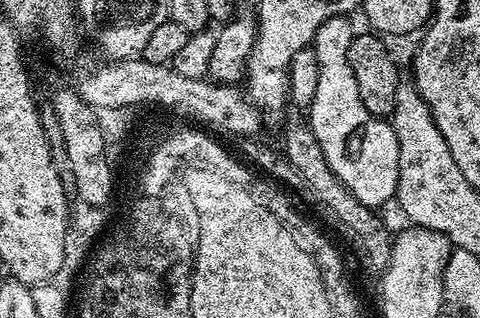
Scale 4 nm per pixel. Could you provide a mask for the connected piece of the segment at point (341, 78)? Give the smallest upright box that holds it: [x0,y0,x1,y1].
[306,17,398,209]

